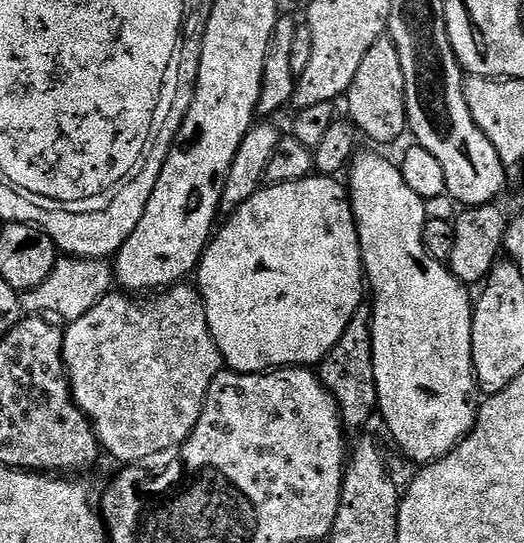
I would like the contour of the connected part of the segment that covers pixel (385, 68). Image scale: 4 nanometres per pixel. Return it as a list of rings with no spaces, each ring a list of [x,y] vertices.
[[[384,36],[365,52],[361,64],[357,67],[357,76],[353,76],[353,84],[345,95],[347,102],[346,117],[355,125],[356,130],[364,139],[376,142],[379,146],[391,146],[402,134],[408,133],[407,128],[407,97],[405,96],[405,72],[401,68],[401,56],[397,52],[397,44],[389,36]]]

